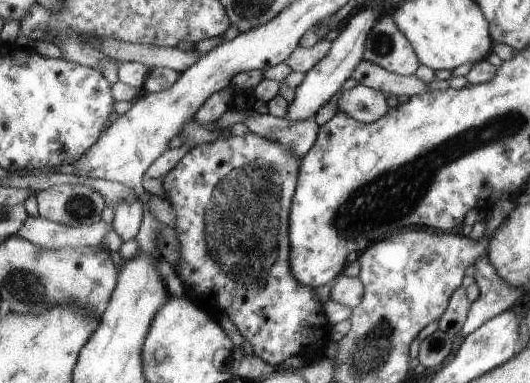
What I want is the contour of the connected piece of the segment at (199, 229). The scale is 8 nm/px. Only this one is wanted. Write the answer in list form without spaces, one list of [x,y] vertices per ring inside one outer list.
[[[246,132],[240,136],[220,136],[208,144],[195,145],[176,165],[172,168],[163,179],[163,187],[165,189],[165,199],[172,204],[175,209],[176,221],[172,226],[179,237],[181,243],[181,259],[178,265],[178,277],[180,277],[186,297],[196,305],[208,309],[210,313],[216,315],[217,311],[222,311],[224,315],[228,315],[234,322],[237,329],[240,330],[244,339],[250,341],[253,347],[253,354],[263,359],[270,365],[282,366],[286,360],[291,357],[308,354],[312,357],[310,363],[320,359],[318,353],[322,353],[326,349],[326,339],[330,335],[330,325],[328,318],[324,317],[324,311],[320,313],[320,303],[314,297],[314,289],[310,289],[307,285],[302,285],[291,272],[291,242],[290,242],[290,215],[291,205],[294,203],[295,189],[298,185],[299,169],[302,167],[301,157],[296,155],[292,150],[285,148],[279,141],[269,140],[254,132]]]

